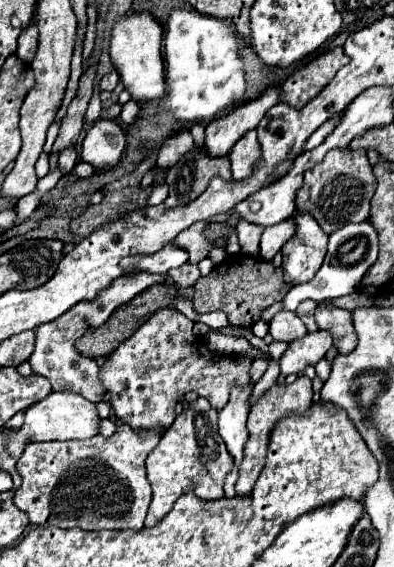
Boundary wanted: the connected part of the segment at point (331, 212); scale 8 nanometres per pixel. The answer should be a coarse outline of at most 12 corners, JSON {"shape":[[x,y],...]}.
{"shape":[[331,149],[305,171],[297,213],[331,235],[369,217],[367,151]]}

